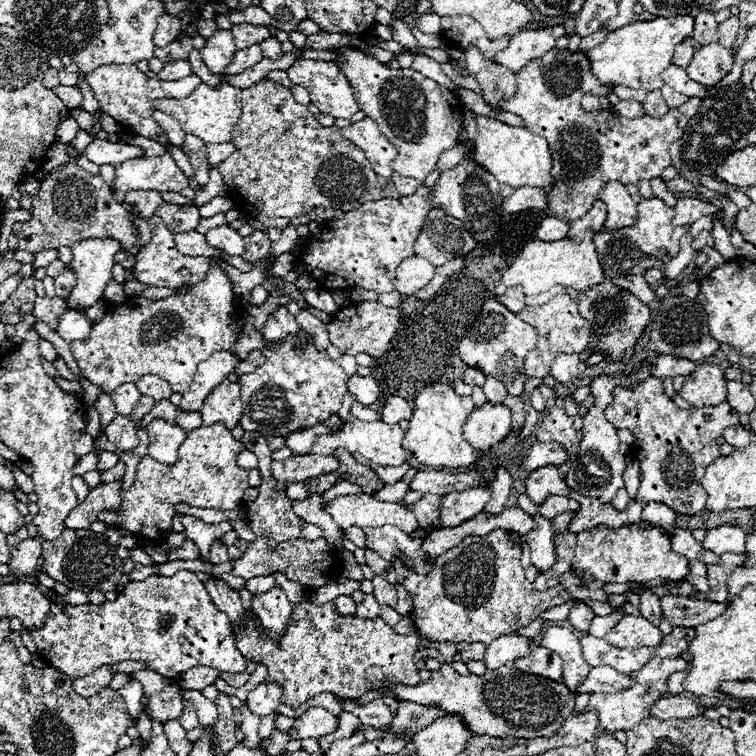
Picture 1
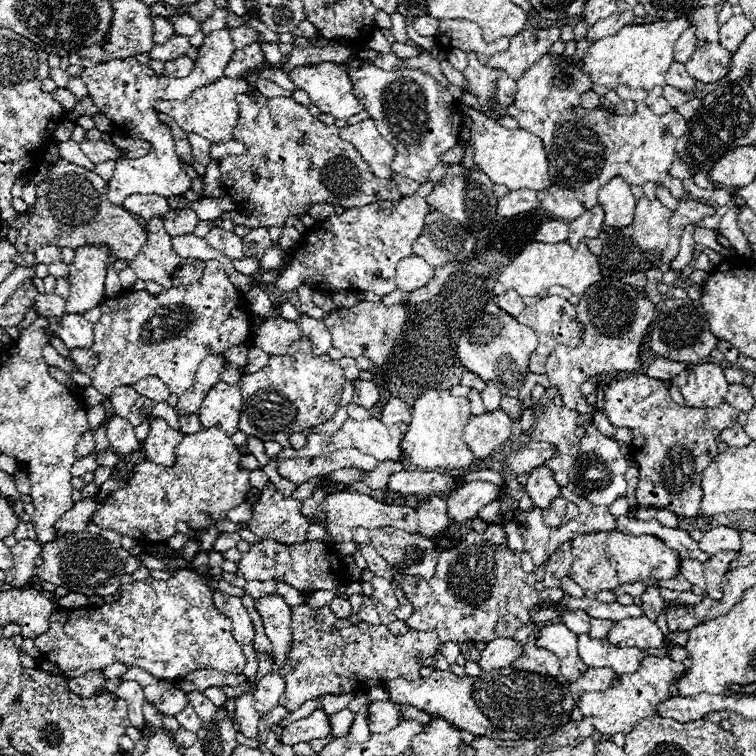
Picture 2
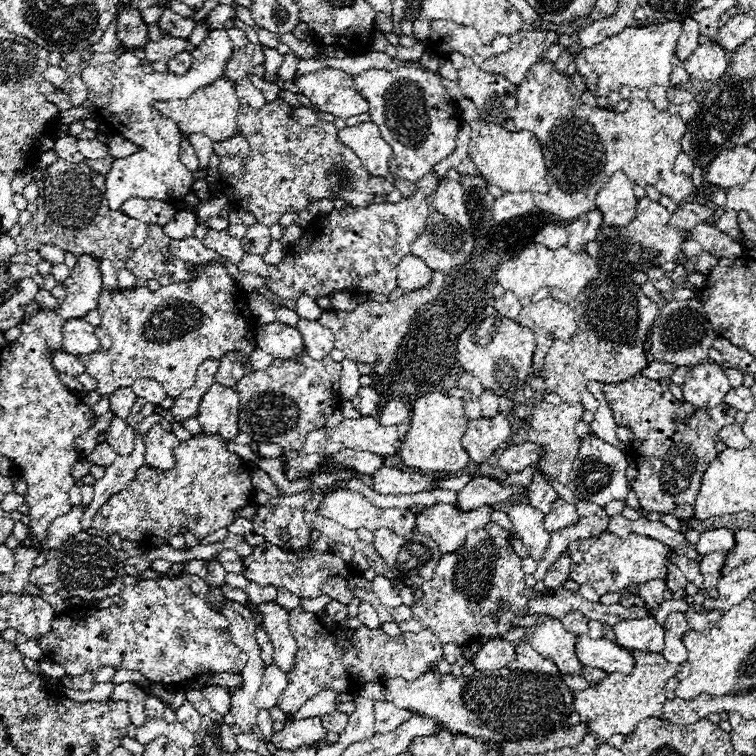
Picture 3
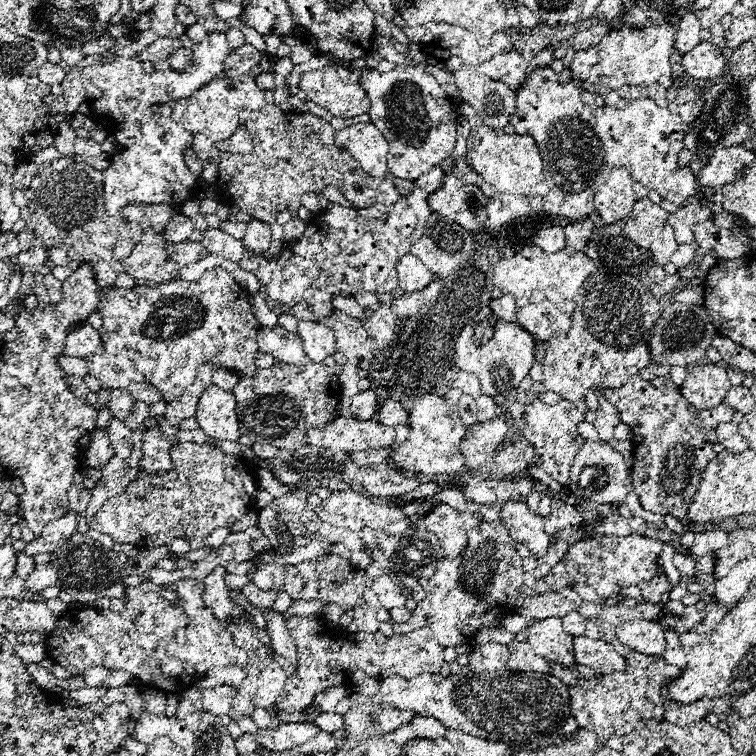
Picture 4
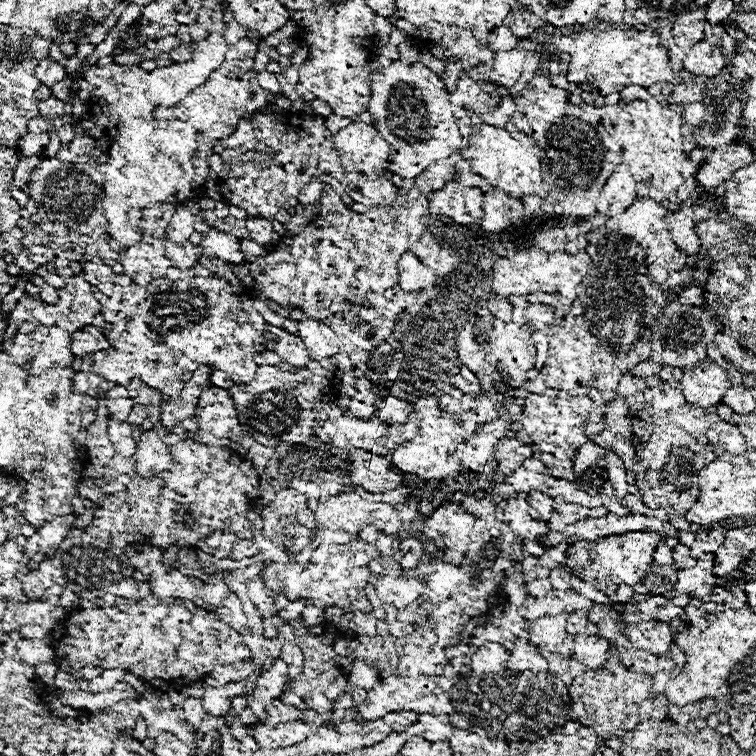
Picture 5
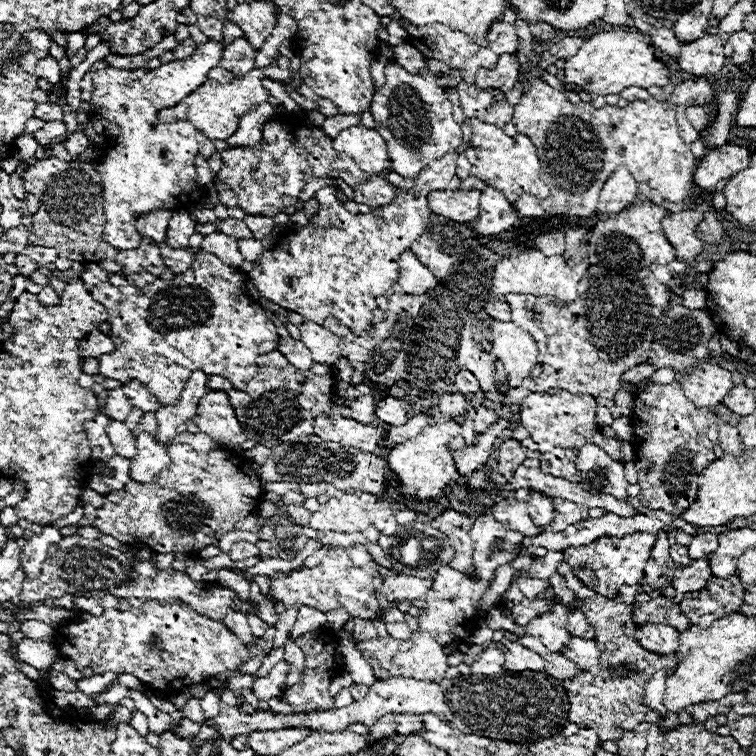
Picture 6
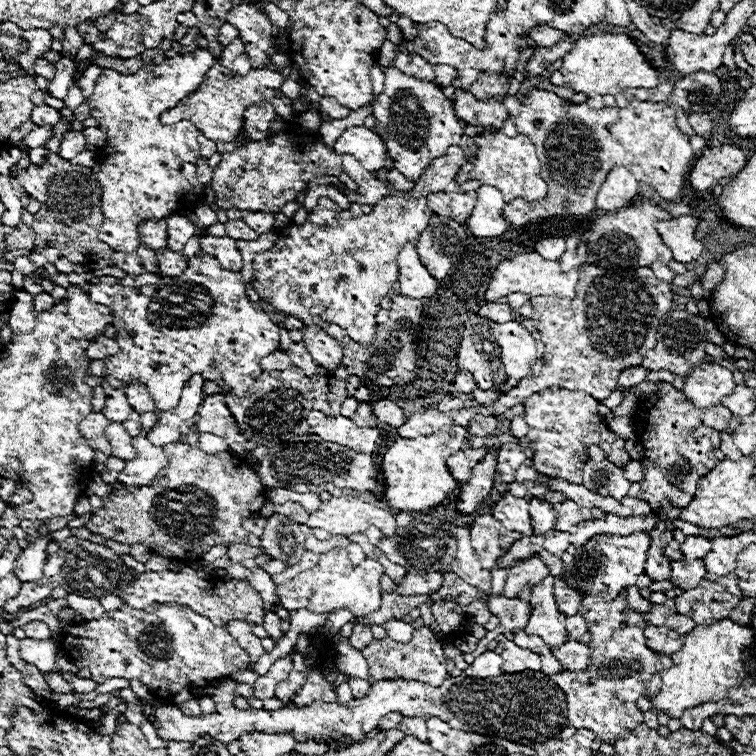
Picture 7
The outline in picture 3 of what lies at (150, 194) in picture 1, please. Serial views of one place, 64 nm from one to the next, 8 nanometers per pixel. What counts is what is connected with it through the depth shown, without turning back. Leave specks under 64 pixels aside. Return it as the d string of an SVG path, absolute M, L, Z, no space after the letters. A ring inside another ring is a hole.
M130 198L122 204L122 214L140 220L144 224L158 224L158 226L166 226L166 222L170 222L170 218L174 216L174 206L170 202L162 202L162 200L144 200L144 198Z

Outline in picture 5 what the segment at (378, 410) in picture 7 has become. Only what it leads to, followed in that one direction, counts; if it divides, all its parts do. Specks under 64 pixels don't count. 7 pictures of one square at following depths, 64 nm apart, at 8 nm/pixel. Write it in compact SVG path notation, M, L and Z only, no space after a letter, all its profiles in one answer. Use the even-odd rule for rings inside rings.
M386 396L384 400L380 400L376 414L386 424L406 424L408 422L406 402L402 402L394 396Z

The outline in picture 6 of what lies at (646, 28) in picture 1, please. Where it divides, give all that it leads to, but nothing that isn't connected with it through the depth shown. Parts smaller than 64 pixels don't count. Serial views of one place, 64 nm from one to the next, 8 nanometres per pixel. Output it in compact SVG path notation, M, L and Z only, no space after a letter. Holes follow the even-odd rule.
M610 30L598 32L590 40L586 40L580 50L564 60L564 76L566 84L576 92L588 94L620 94L628 86L666 86L670 82L668 68L654 58L654 48L640 32L624 32Z

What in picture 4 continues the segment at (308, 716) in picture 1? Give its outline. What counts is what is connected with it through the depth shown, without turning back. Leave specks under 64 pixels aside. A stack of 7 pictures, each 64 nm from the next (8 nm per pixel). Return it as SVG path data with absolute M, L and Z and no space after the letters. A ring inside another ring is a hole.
M298 722L298 724L280 724L276 730L258 730L256 738L258 742L268 750L294 750L294 746L302 746L302 742L308 742L318 728L310 722Z

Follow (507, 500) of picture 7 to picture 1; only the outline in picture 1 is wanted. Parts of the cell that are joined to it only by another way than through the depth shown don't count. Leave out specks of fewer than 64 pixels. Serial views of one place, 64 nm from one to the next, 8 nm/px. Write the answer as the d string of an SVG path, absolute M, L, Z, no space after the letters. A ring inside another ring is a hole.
M534 514L532 518L536 522L536 528L530 530L530 534L524 534L524 542L530 546L532 564L540 572L544 572L544 570L548 570L556 562L554 540L552 540L552 526L540 514Z

